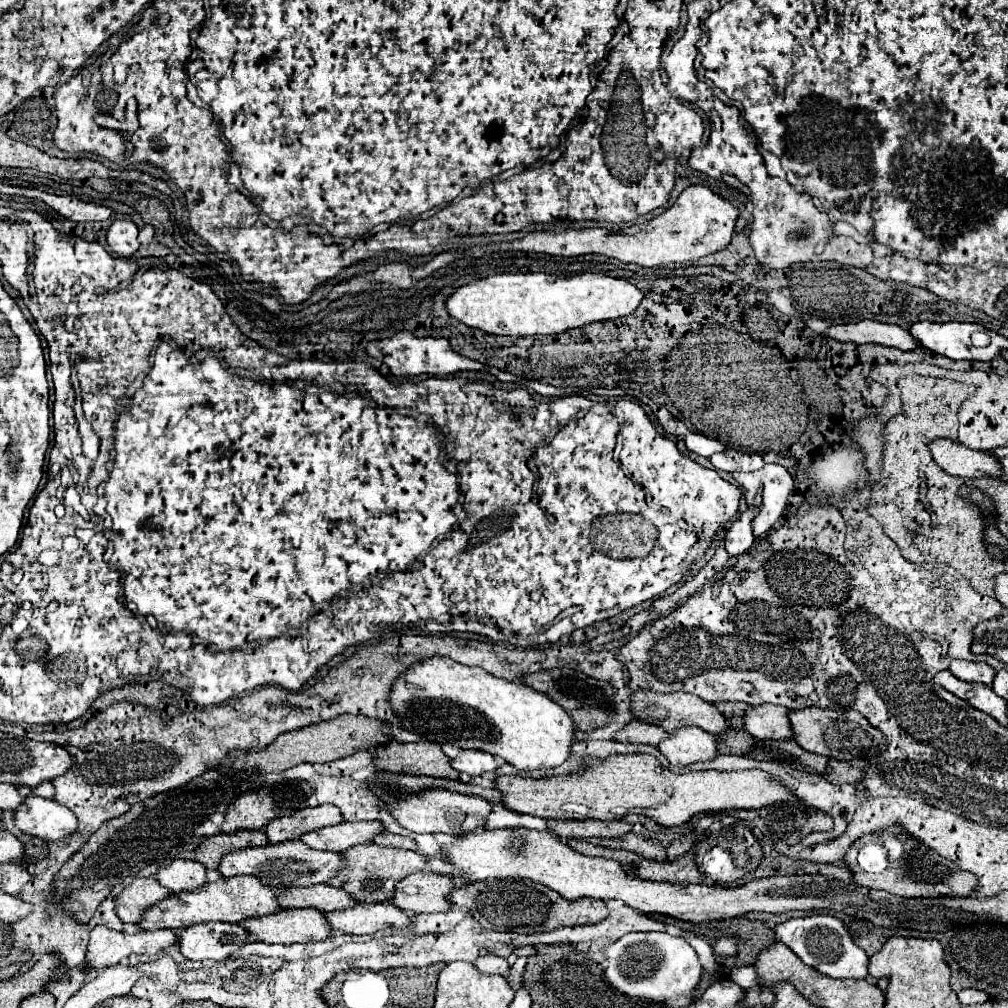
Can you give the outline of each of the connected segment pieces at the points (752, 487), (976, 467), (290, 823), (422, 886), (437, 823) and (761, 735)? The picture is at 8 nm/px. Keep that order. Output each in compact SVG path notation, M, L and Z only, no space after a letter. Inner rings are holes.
M767 463L763 469L751 473L733 473L733 477L737 485L743 487L749 507L755 507L755 495L761 491L761 507L755 513L751 527L755 537L765 535L787 507L787 499L795 489L793 477L777 463Z
M937 439L929 445L933 459L947 473L957 477L999 477L999 459L991 453L969 449L949 439Z
M317 805L307 807L303 811L297 811L289 817L279 817L267 825L267 837L269 843L283 843L289 839L299 839L301 835L309 831L317 831L321 827L339 825L343 821L343 815L339 807L335 805Z
M419 871L407 875L395 887L393 903L409 913L439 913L449 911L451 903L447 895L457 889L451 875L437 875L431 871Z
M431 789L431 791L425 791L423 795L417 795L417 797L399 799L395 803L387 805L387 809L409 831L415 831L415 833L449 833L449 835L461 837L461 835L475 833L477 829L485 827L487 815L491 813L491 803L485 801L483 797L471 797L471 795L463 795L463 793Z
M755 705L749 711L745 711L745 729L755 739L791 739L791 723L787 721L789 711L791 709L783 705Z

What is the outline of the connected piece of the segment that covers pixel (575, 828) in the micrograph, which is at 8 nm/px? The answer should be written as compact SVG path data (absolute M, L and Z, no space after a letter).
M551 819L547 821L547 829L555 831L559 837L567 839L589 839L589 837L621 837L633 829L631 823L621 823L621 821L595 821L595 819L585 819L585 821L561 821L561 819Z

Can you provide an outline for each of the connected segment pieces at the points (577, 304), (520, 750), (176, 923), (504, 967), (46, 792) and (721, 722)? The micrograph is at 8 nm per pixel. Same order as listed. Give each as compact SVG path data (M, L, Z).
M499 273L457 287L453 295L445 299L445 309L451 317L459 319L467 327L475 327L493 335L525 337L525 335L555 335L573 327L583 327L593 321L617 319L633 313L641 299L643 293L627 279L607 277L601 273L577 273L573 277L559 277L549 273Z
M433 657L411 665L409 671L403 673L391 687L391 707L397 711L405 731L417 733L439 745L449 743L459 749L487 751L521 771L553 769L563 765L569 759L571 747L579 741L575 737L579 731L571 715L553 703L553 699L547 699L547 695L525 687L519 681L499 679L481 667L461 665L447 657Z
M251 875L243 877L223 877L219 881L207 883L205 887L197 891L185 891L185 893L173 893L169 899L153 905L149 911L143 913L141 929L183 929L191 927L191 923L205 923L205 921L227 921L227 923L241 923L251 917L263 917L273 915L275 911L281 911L283 907L277 903L275 893L271 887L263 885L261 879L255 879Z
M487 953L475 961L475 967L484 974L501 975L508 974L510 966L505 958Z
M41 783L39 787L23 787L23 785L19 785L17 789L19 789L21 797L27 797L27 795L39 795L39 797L45 797L45 799L55 797L55 787L51 783Z
M635 691L631 697L631 709L639 721L663 727L667 733L675 733L679 727L693 727L693 725L697 725L713 735L725 733L729 729L725 715L719 713L715 705L711 705L711 703L691 695L691 693L661 695L661 693L651 693L651 691Z

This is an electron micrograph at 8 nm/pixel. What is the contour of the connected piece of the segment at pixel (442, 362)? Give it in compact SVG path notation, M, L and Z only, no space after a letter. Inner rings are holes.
M399 331L395 333L393 337L387 337L387 339L375 339L367 345L365 349L371 357L375 359L381 359L383 363L389 365L391 373L393 375L421 375L421 373L427 373L427 375L437 375L437 377L443 377L443 375L453 375L457 371L465 371L465 369L487 369L483 363L479 361L473 361L469 357L463 357L459 355L457 351L453 351L449 339L445 337L417 337L415 333L409 333L409 331Z

